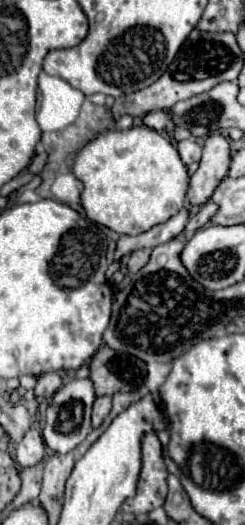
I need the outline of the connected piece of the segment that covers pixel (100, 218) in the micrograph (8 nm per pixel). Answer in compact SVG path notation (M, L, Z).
M145 125L95 135L73 157L73 175L83 183L81 207L87 217L121 235L139 235L179 213L189 175L170 139Z

